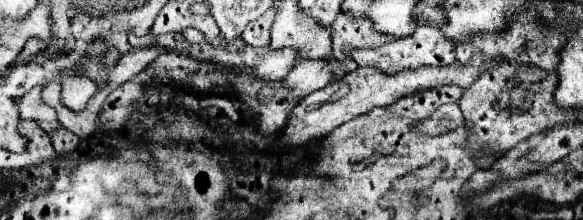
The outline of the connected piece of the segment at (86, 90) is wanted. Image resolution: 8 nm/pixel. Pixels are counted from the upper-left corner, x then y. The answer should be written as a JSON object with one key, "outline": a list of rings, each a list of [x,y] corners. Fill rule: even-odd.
{"outline":[[[67,72],[65,76],[65,86],[61,94],[61,102],[71,108],[71,110],[83,110],[87,100],[95,94],[95,82],[91,78],[85,78],[81,74]]]}

